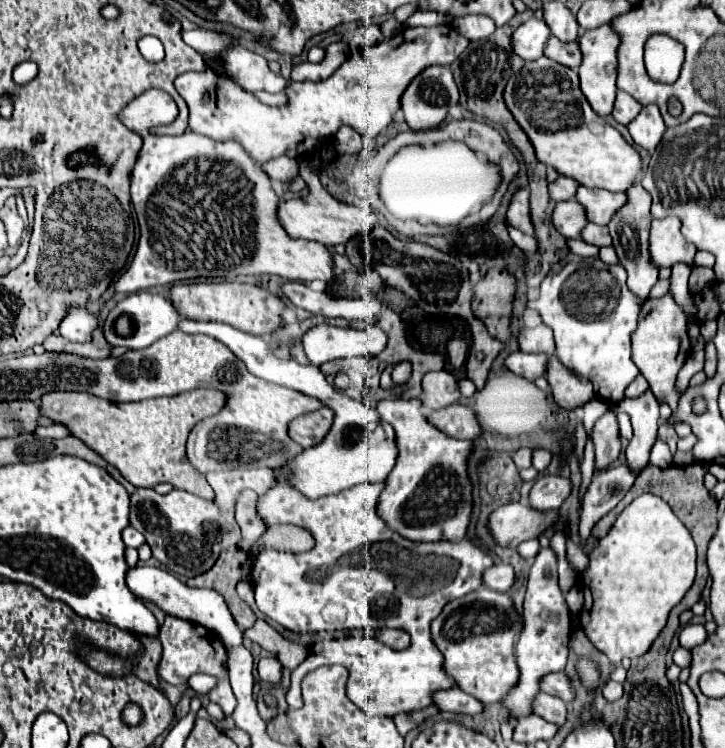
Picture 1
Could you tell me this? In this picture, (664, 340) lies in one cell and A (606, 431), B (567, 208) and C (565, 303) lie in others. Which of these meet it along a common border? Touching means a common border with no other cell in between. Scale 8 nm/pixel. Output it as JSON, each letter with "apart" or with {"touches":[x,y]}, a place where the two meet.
{"A":"apart","B":"apart","C":{"touches":[630,339]}}

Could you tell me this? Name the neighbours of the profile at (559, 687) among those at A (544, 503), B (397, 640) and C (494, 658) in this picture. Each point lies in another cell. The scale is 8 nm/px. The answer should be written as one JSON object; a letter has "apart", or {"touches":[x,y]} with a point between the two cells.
{"A":"apart","B":"apart","C":"apart"}

